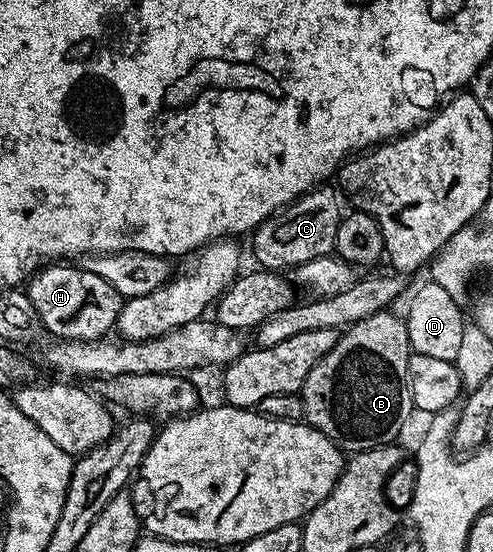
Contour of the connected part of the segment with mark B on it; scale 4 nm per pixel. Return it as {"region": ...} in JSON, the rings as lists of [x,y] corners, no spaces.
{"region":[[[389,309],[379,311],[338,334],[337,344],[331,353],[320,359],[311,373],[307,373],[299,392],[305,406],[304,422],[319,429],[319,433],[349,453],[396,444],[403,423],[414,407],[407,373],[411,350],[406,320],[393,313]]]}

